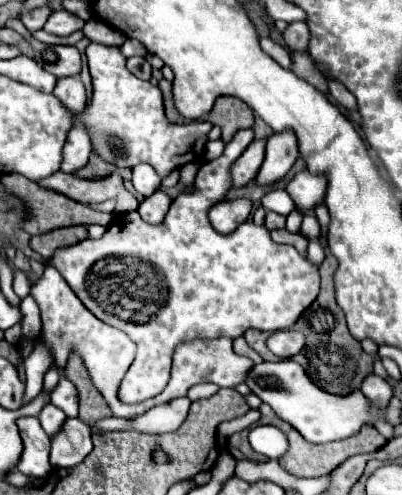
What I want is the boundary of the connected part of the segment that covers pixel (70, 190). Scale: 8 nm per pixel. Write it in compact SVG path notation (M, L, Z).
M55 172L53 176L39 180L39 184L53 188L83 204L99 204L99 202L111 200L111 198L117 198L119 214L133 212L139 208L139 200L123 188L123 180L119 174L109 174L109 176L97 178L97 180L85 180L85 178L77 178L75 174Z

